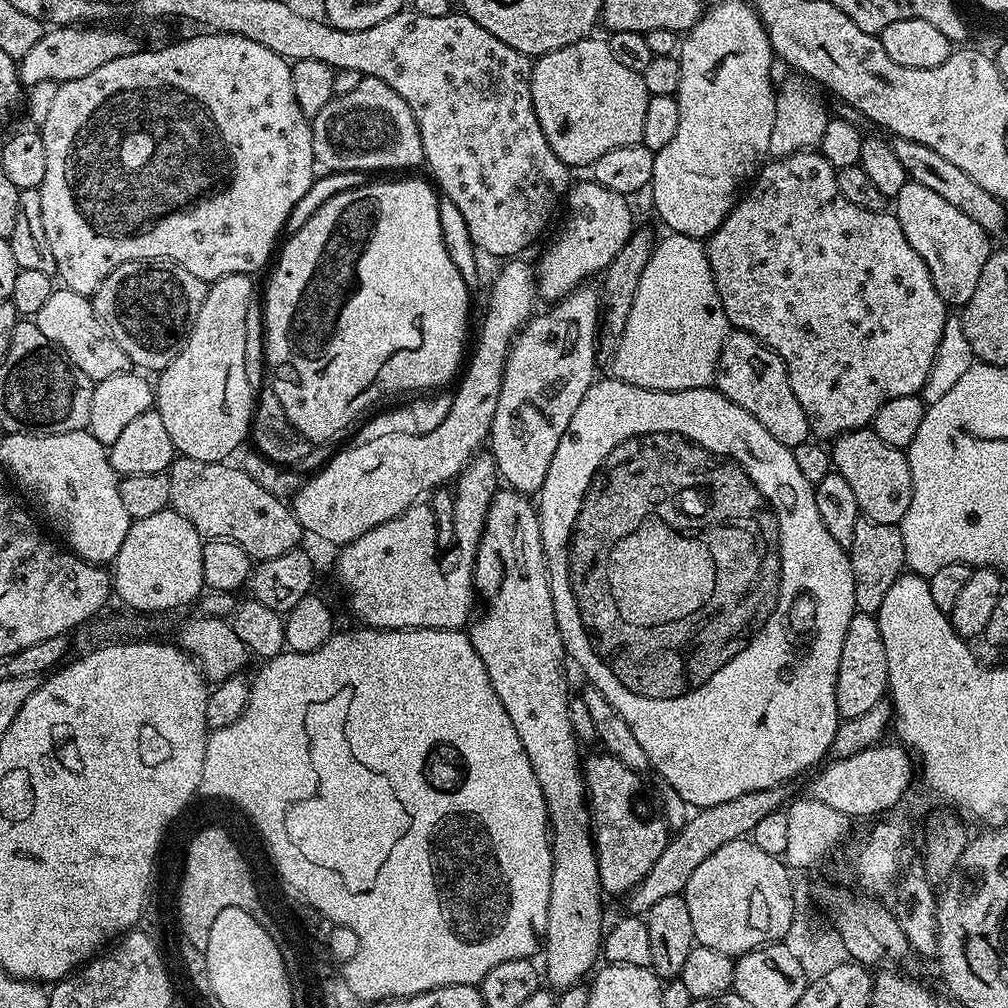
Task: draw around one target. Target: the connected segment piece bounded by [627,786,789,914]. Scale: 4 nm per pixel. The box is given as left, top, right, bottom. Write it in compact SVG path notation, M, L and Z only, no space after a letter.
M784 786L754 790L750 794L742 794L742 798L730 798L730 802L701 808L689 815L686 823L669 839L658 862L654 862L650 874L646 874L638 888L632 889L627 897L627 911L632 914L647 914L650 906L654 906L654 902L659 902L661 898L681 895L690 874L694 874L694 870L698 870L698 866L702 866L702 862L706 862L706 858L710 858L714 850L726 846L726 842L745 839L754 830L754 826L758 826L758 821L766 818L766 814L781 811L782 805L789 799L788 790Z

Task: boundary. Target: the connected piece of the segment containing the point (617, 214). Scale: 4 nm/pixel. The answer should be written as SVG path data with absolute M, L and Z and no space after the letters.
M593 180L575 183L569 189L564 218L534 270L534 286L542 300L558 302L581 287L586 278L608 267L636 226L628 204L627 197L615 194Z

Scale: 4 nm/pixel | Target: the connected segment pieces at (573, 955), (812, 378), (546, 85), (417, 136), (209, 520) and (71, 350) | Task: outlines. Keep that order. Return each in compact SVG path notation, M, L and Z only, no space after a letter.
M500 490L492 497L488 516L484 520L484 532L480 535L480 545L476 547L474 588L479 599L480 596L484 599L484 617L476 625L471 625L473 628L470 639L474 650L486 666L492 689L498 694L530 758L530 766L544 795L544 806L548 812L548 830L552 841L552 877L548 921L542 945L542 972L547 983L549 980L553 984L553 989L565 990L581 983L585 979L584 975L597 967L596 959L599 961L602 956L602 937L606 931L606 923L604 924L604 904L600 901L602 889L600 864L596 860L594 821L588 793L584 787L582 755L580 756L579 750L576 749L576 733L570 726L570 691L568 692L567 686L564 685L564 672L560 669L560 659L565 659L566 653L556 625L552 591L548 585L548 564L544 560L544 547L540 537L540 513L537 505L521 492Z
M805 150L769 159L755 173L746 191L728 211L728 217L722 222L722 226L718 226L718 230L714 230L706 240L712 277L718 286L722 310L726 310L729 325L733 329L750 333L756 340L760 340L780 355L788 371L794 398L798 398L804 411L803 416L808 420L811 435L824 442L835 441L845 432L869 427L874 414L878 414L878 410L886 402L890 402L890 398L917 395L930 374L942 338L942 330L950 319L949 305L944 304L938 290L934 290L934 282L930 278L926 262L922 262L914 246L906 242L906 234L902 234L902 226L896 221L895 215L891 211L876 212L880 210L850 202L850 198L846 198L842 190L838 190L836 174L837 169L830 166L830 162L819 150Z
M585 38L562 50L535 57L530 78L534 114L550 150L569 166L590 166L606 150L642 141L648 91L641 73L621 66L607 39Z
M366 76L362 82L358 82L358 86L354 86L354 90L350 90L350 94L333 96L330 102L326 102L326 106L322 106L322 110L318 110L316 116L311 117L310 123L312 126L312 149L314 150L316 164L319 167L324 167L328 172L384 172L380 174L388 174L391 173L388 172L391 168L416 168L419 164L421 167L425 163L422 134L410 106L393 88L386 86L386 82L382 82L373 76Z
M189 456L173 459L172 467L167 471L170 478L170 505L172 511L182 514L200 531L204 538L231 538L242 550L252 555L253 561L278 558L278 554L286 554L297 547L302 537L302 529L296 521L296 513L285 501L274 498L274 494L266 494L258 482L246 478L242 470L234 470L222 462L202 462Z
M63 286L57 287L34 319L38 330L42 330L42 334L56 344L68 361L78 366L78 370L82 370L82 374L89 376L92 381L105 380L119 372L129 371L128 356L98 318L89 297Z

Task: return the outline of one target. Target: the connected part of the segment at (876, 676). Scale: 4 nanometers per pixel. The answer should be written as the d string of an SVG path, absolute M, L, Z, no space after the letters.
M855 612L846 626L846 642L842 642L842 658L838 662L836 705L841 721L853 720L885 699L888 691L886 646L882 646L882 630L878 630L875 615Z

